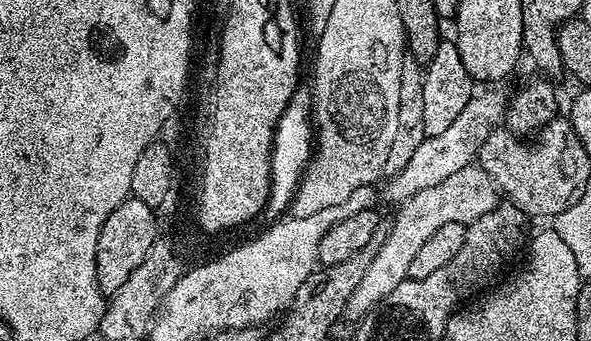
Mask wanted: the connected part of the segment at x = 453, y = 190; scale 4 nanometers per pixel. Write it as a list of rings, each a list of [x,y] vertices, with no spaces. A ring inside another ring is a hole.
[[[471,166],[449,175],[444,182],[436,186],[425,187],[414,197],[400,204],[399,212],[395,214],[390,224],[390,233],[382,236],[382,245],[376,258],[366,268],[360,286],[354,291],[348,305],[349,311],[357,314],[373,309],[395,288],[408,277],[408,266],[412,266],[412,257],[420,251],[420,246],[445,226],[448,222],[460,222],[468,225],[476,218],[499,203],[499,189],[495,181],[479,166]],[[366,308],[366,309],[365,309]]]

